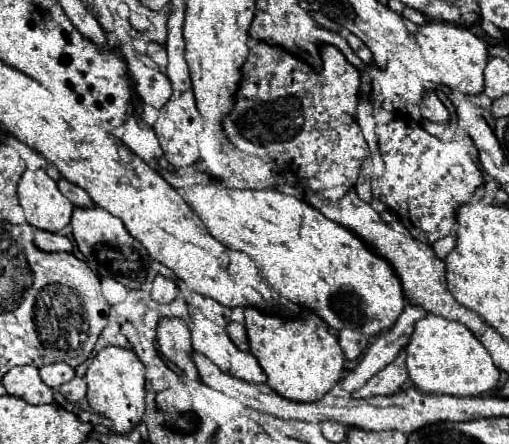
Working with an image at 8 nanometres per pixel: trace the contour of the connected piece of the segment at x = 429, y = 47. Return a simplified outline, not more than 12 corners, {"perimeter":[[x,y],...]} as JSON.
{"perimeter":[[428,21],[416,41],[440,81],[484,89],[488,43],[470,29]]}

